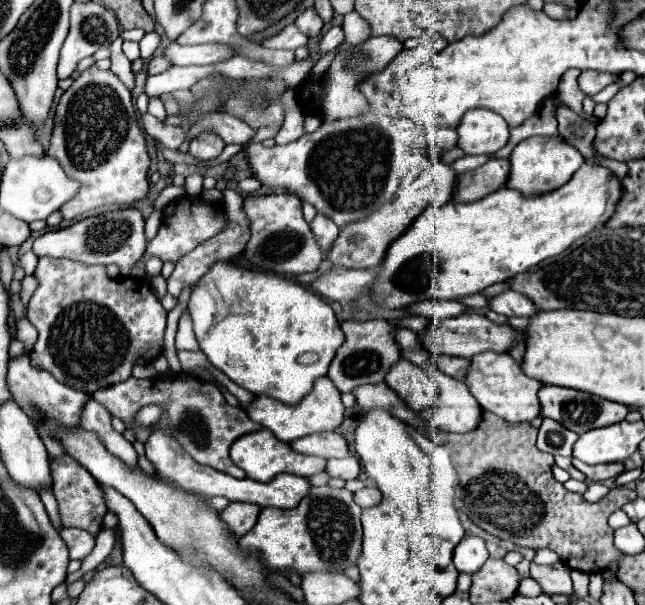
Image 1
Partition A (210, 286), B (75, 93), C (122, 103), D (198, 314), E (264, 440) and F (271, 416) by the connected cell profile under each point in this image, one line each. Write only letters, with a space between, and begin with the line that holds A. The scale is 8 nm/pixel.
A D
B C
E
F

